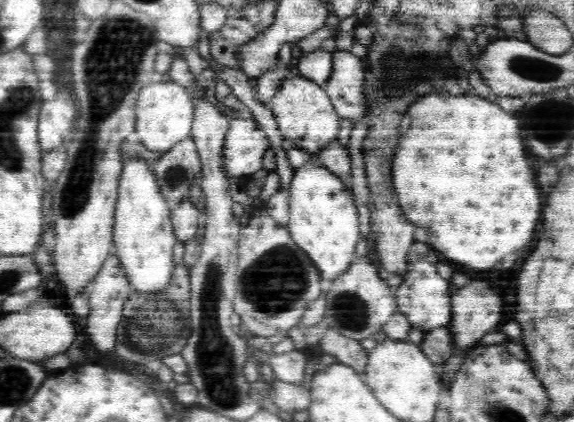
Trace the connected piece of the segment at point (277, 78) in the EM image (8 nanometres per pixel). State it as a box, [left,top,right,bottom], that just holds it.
[255,43,294,107]

